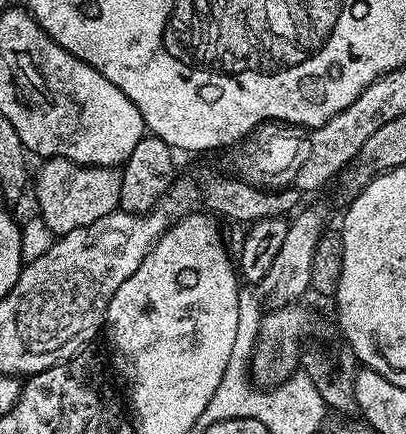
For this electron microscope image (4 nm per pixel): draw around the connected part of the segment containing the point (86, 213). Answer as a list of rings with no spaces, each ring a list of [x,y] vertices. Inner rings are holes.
[[[45,159],[39,164],[40,172],[35,172],[36,203],[40,206],[39,218],[46,221],[53,236],[59,237],[74,229],[82,229],[110,212],[117,210],[120,205],[120,171],[115,167],[83,167],[69,159]]]

